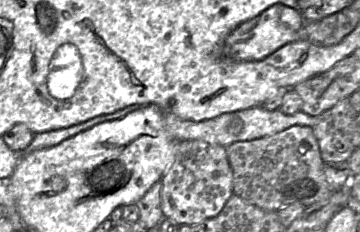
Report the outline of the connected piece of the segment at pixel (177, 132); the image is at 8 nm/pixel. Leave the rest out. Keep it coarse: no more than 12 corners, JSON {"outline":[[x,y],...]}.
{"outline":[[263,106],[205,121],[165,113],[176,141],[224,147],[318,123],[302,110],[286,115]]}

